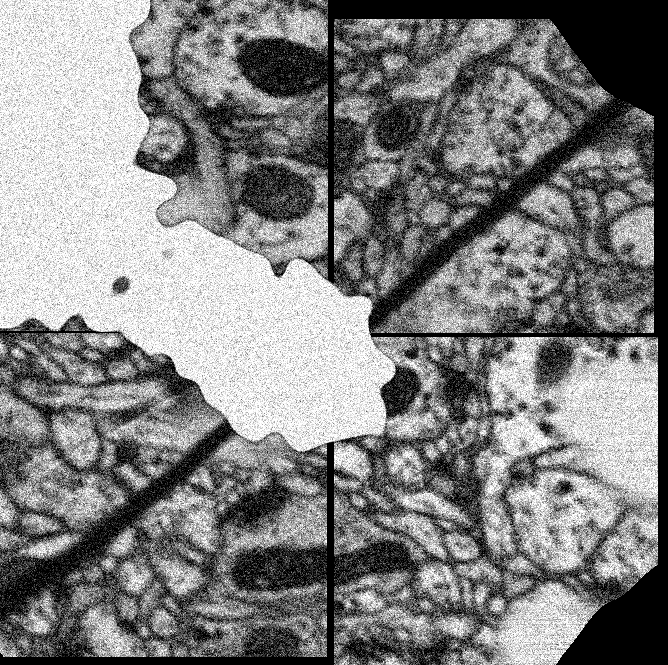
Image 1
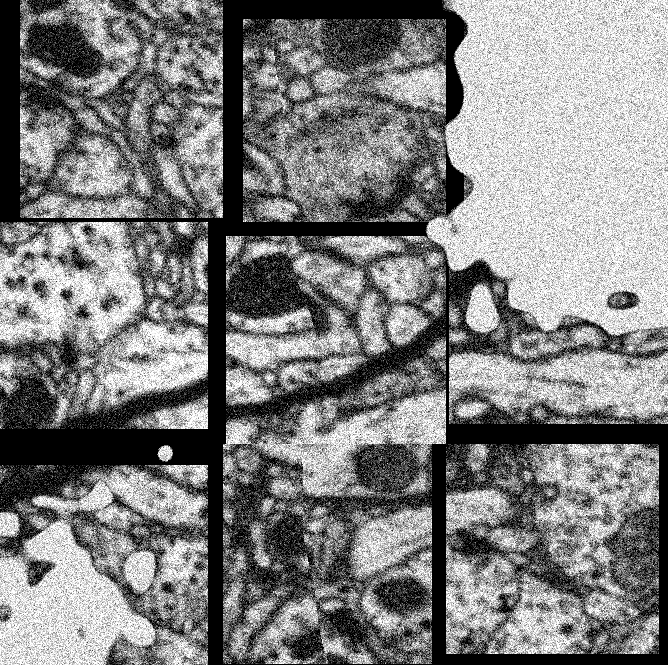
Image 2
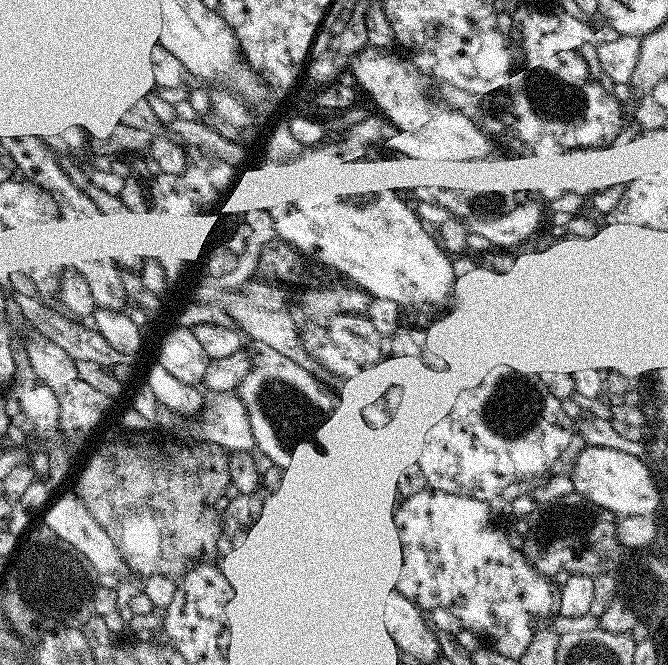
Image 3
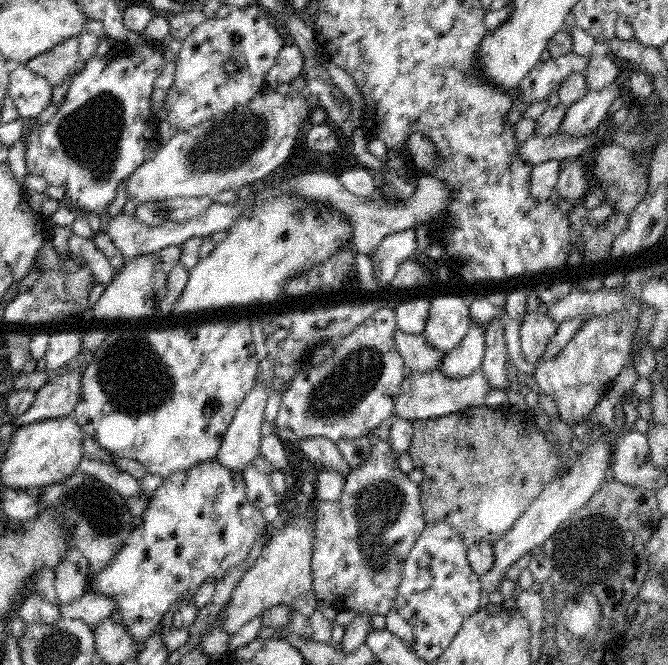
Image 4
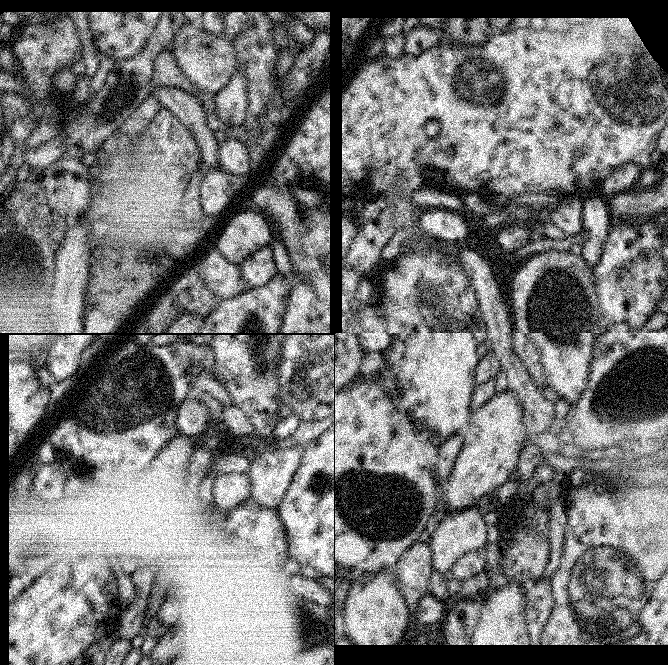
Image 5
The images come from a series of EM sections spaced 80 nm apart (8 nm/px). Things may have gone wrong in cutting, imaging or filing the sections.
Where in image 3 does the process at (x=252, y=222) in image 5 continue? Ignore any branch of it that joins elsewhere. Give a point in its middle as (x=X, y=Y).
(x=180, y=354)

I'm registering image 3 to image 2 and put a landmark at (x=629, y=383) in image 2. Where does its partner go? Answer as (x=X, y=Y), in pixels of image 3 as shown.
(x=215, y=54)

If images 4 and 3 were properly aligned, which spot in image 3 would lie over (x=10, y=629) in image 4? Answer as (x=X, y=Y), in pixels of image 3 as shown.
(x=638, y=646)

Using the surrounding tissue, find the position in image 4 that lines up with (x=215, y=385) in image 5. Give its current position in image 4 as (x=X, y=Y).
(x=346, y=442)

